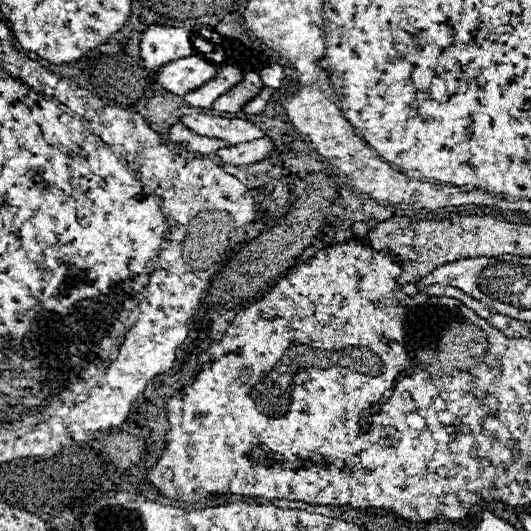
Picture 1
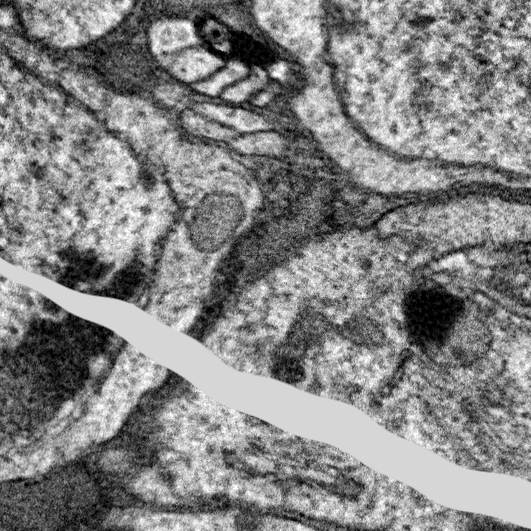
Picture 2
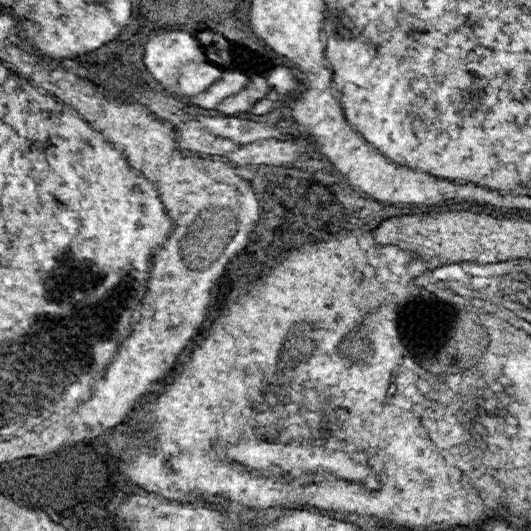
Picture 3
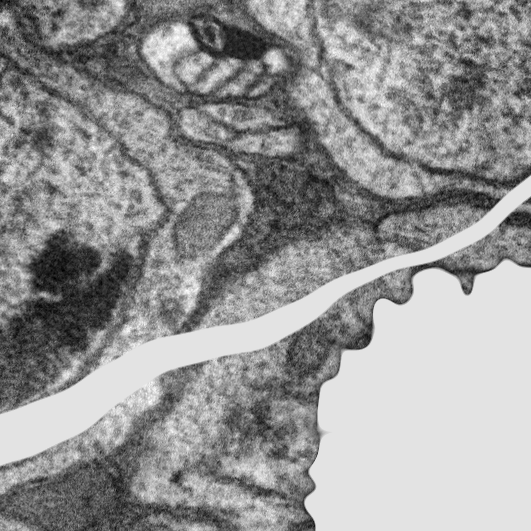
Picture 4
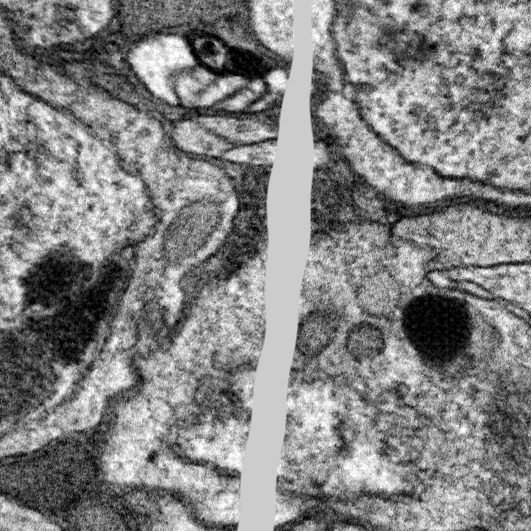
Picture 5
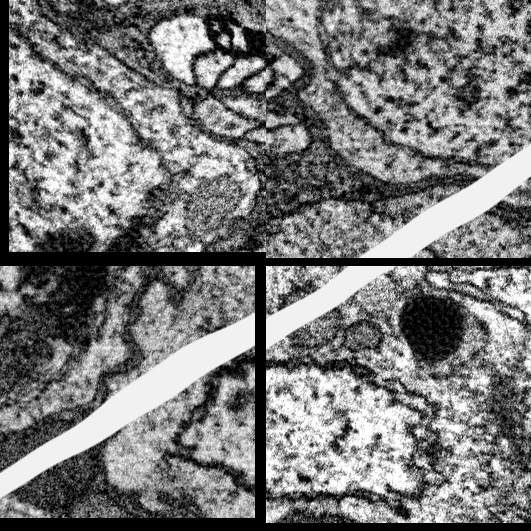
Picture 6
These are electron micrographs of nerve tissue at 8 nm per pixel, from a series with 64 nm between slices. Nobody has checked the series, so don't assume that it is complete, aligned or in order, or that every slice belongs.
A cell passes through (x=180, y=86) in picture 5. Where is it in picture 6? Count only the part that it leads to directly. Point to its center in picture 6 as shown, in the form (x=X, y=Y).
(x=209, y=67)

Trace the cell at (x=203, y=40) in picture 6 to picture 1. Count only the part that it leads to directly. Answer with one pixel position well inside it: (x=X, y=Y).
(x=159, y=46)

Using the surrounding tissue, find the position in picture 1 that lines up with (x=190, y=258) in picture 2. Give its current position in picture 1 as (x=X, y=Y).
(x=181, y=278)

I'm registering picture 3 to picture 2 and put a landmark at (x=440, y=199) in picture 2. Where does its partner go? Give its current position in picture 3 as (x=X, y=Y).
(x=433, y=214)

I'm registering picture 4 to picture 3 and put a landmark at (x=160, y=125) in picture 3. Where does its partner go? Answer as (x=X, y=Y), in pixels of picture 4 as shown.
(x=154, y=113)

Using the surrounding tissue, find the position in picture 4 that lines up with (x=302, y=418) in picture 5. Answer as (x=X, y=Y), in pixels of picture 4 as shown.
(x=297, y=432)

